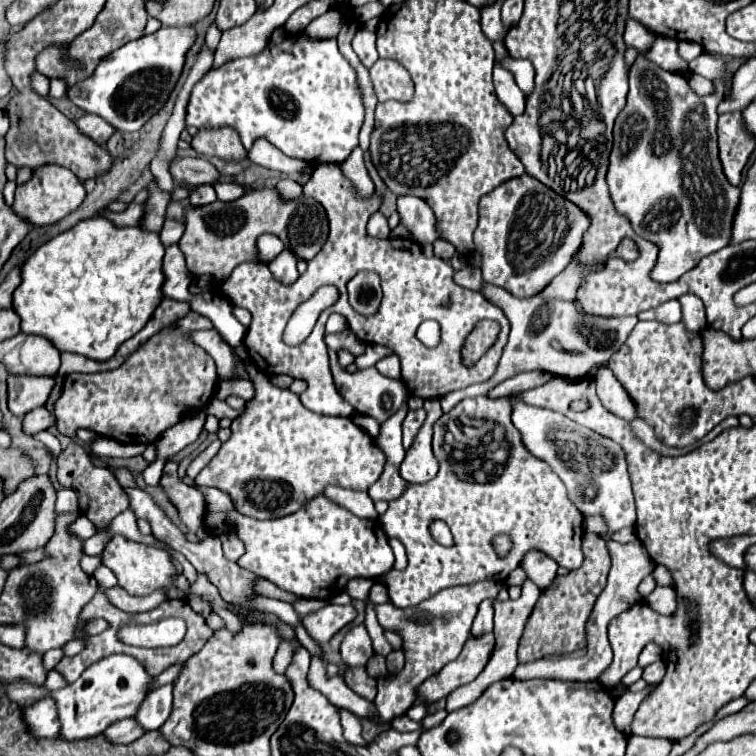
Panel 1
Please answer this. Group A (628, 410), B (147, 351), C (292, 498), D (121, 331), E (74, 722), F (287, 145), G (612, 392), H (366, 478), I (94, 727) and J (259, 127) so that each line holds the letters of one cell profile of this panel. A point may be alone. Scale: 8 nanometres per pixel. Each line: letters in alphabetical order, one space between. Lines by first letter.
A G
B
C H
D
E I
F J

